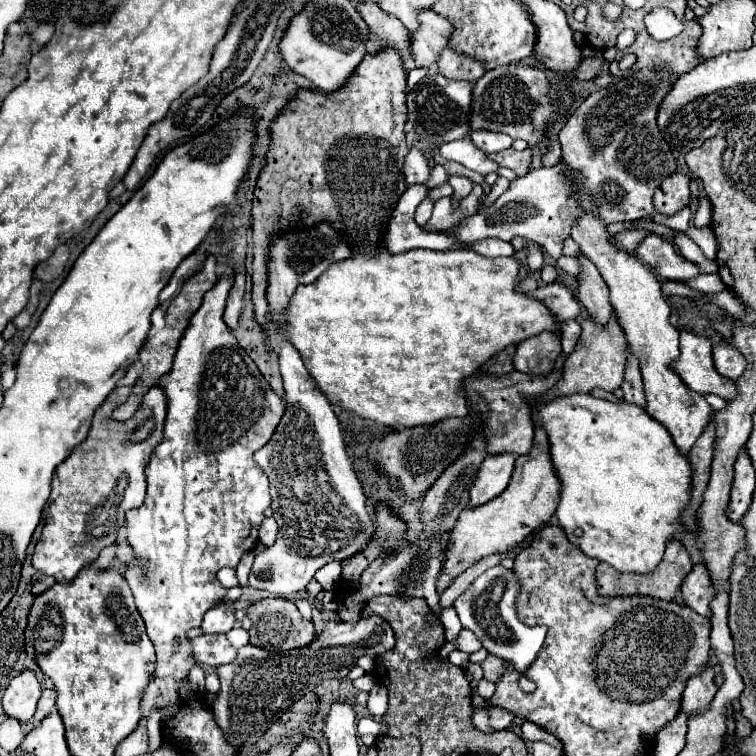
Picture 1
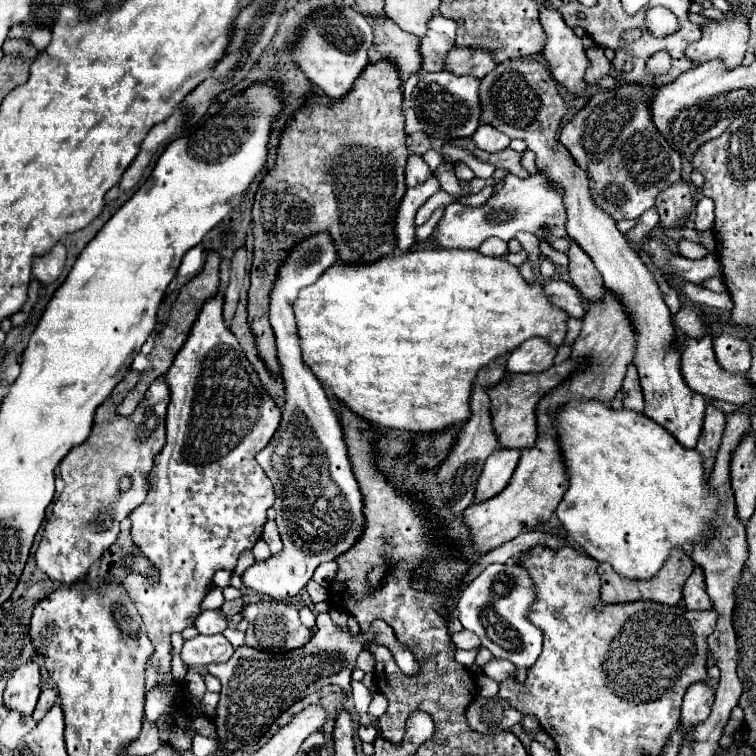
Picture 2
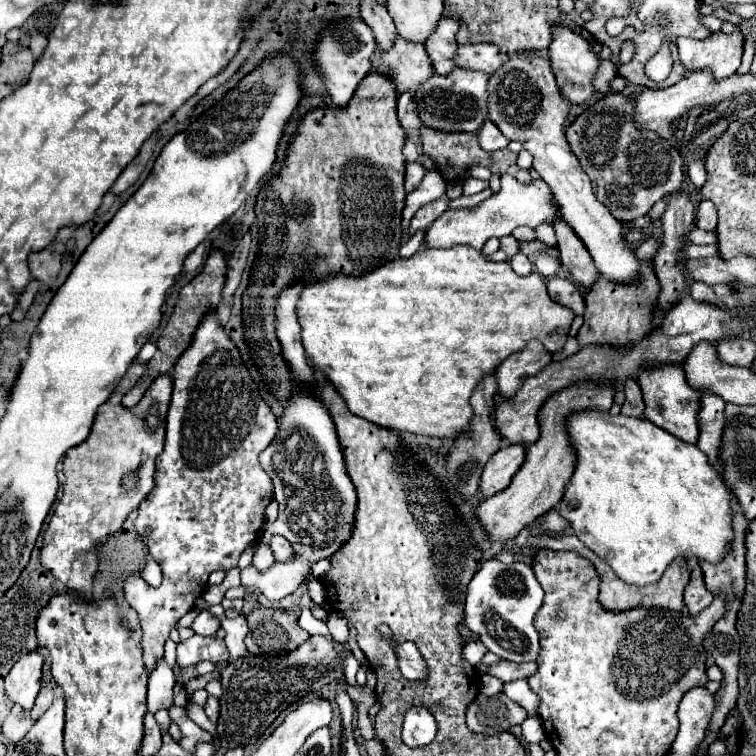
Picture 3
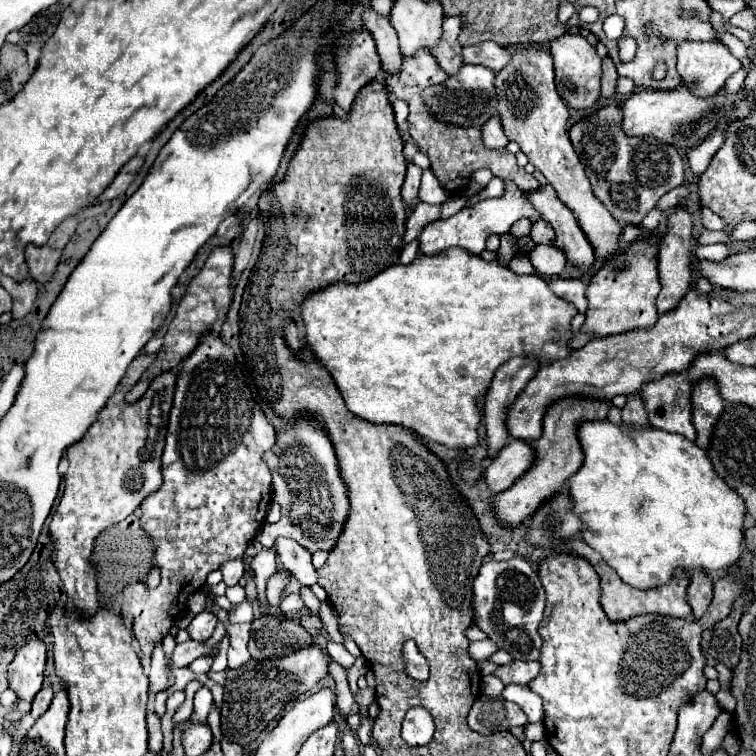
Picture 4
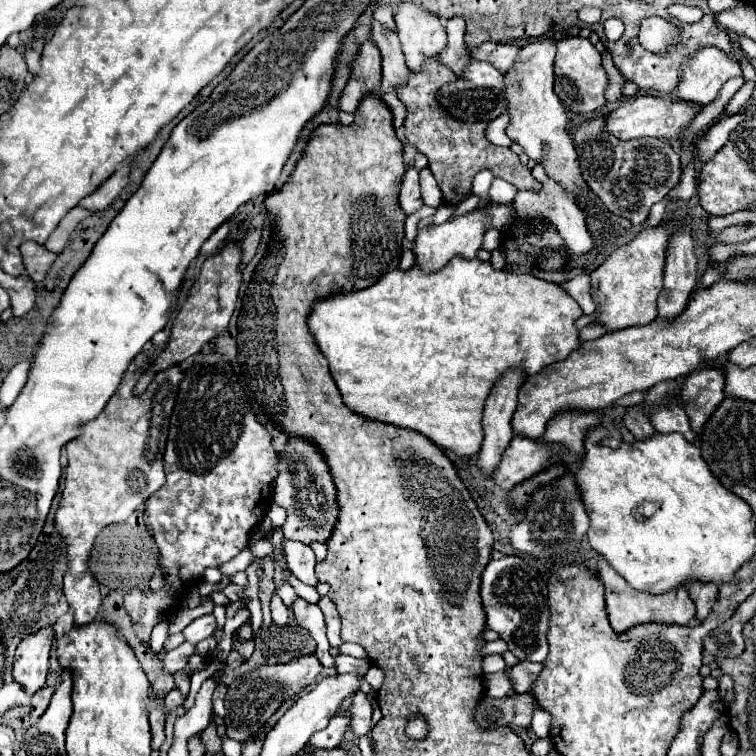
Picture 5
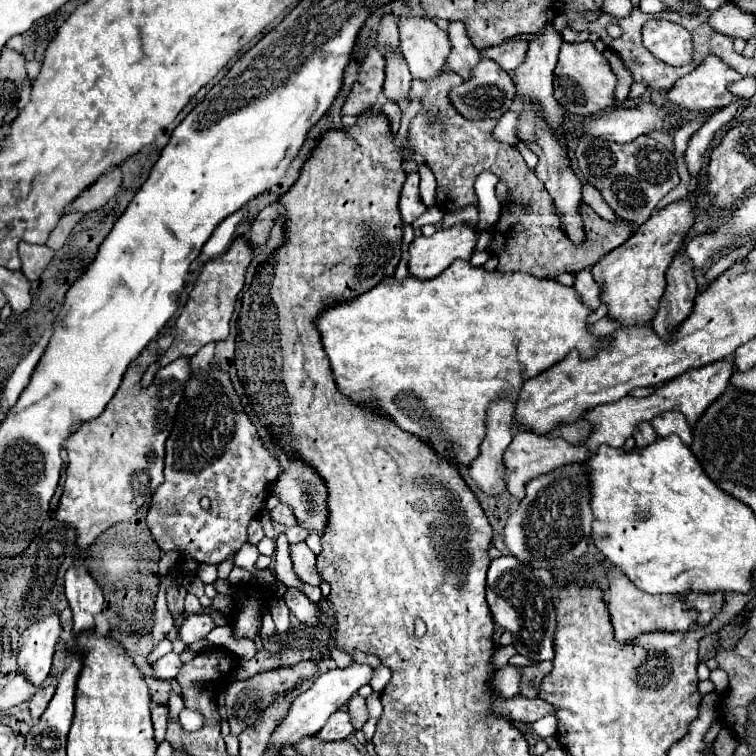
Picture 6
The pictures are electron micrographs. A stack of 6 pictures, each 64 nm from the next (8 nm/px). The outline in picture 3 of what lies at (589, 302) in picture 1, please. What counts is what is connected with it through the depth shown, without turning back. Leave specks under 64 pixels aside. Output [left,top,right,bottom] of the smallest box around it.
[552,208,598,290]

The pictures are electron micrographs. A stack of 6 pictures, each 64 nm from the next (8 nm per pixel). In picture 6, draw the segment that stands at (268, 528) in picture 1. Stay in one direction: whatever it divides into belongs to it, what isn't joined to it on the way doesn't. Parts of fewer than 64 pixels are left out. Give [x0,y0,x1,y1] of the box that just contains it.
[290,544,322,586]

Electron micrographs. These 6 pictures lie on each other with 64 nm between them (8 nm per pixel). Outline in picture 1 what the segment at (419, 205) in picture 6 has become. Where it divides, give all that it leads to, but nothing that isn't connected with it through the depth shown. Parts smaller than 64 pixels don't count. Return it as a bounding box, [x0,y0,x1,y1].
[404,148,430,184]

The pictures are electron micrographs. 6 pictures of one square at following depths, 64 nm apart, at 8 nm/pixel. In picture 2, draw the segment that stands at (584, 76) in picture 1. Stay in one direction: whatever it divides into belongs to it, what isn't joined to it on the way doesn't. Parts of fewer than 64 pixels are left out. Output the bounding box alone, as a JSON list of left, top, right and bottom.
[586,44,612,86]

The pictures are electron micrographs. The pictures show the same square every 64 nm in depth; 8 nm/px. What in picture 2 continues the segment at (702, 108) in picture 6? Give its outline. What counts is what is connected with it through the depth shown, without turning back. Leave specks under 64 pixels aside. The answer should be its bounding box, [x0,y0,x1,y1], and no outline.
[684,14,750,70]

